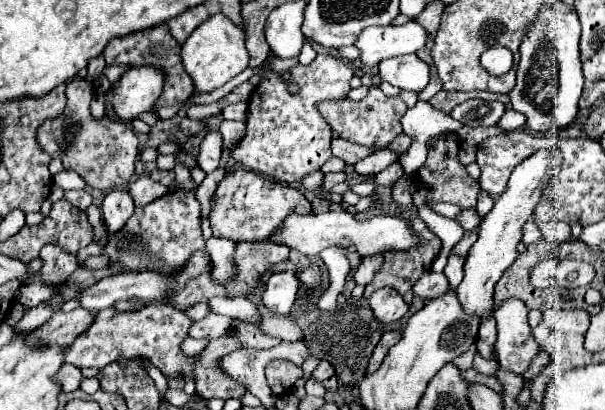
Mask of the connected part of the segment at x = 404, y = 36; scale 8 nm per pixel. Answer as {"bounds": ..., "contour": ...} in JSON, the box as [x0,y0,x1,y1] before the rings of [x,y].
{"bounds":[353,21,425,67],"contour":[[[415,21],[393,27],[367,27],[353,43],[359,49],[359,61],[363,67],[379,65],[383,59],[415,53],[425,45],[425,29]]]}

